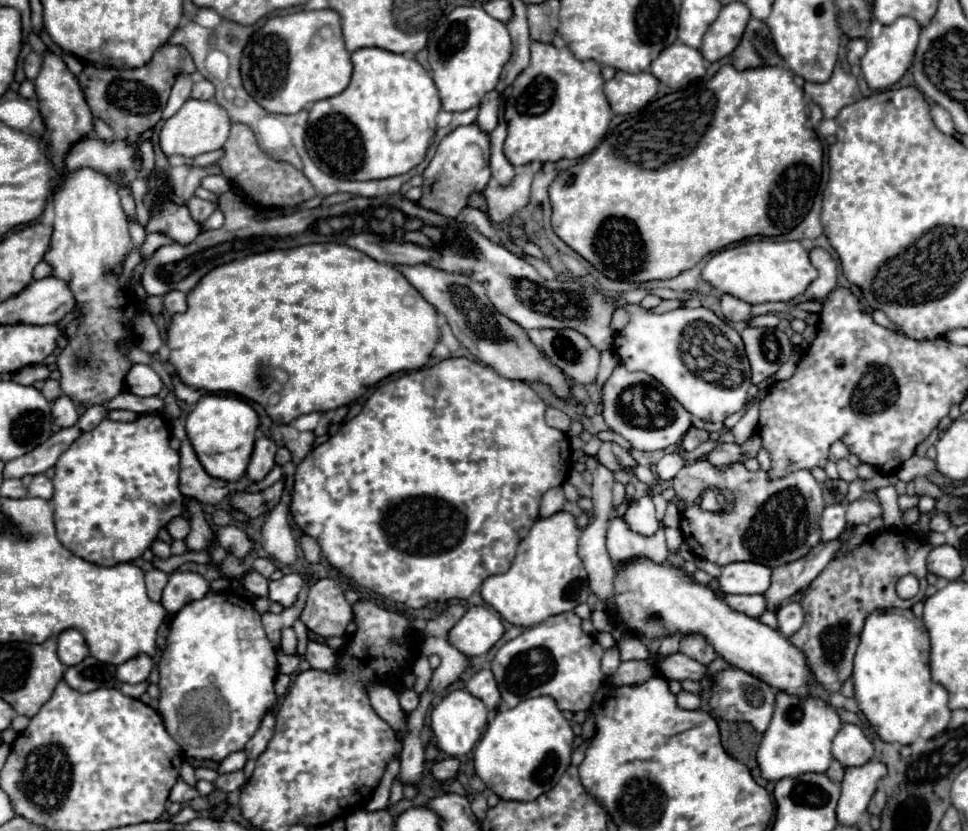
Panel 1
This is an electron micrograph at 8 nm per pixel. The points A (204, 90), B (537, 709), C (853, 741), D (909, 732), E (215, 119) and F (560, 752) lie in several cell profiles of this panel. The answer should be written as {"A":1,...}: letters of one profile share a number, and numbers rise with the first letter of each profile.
{"A":1,"B":2,"C":3,"D":4,"E":5,"F":2}

